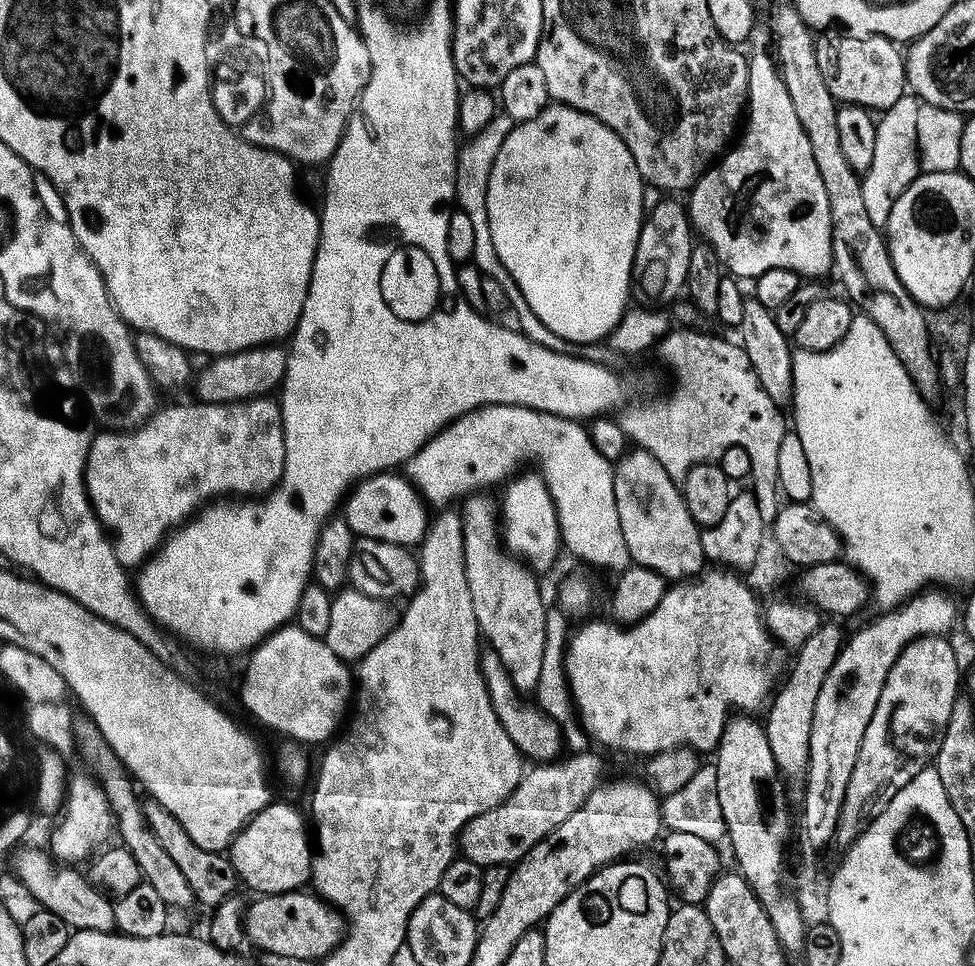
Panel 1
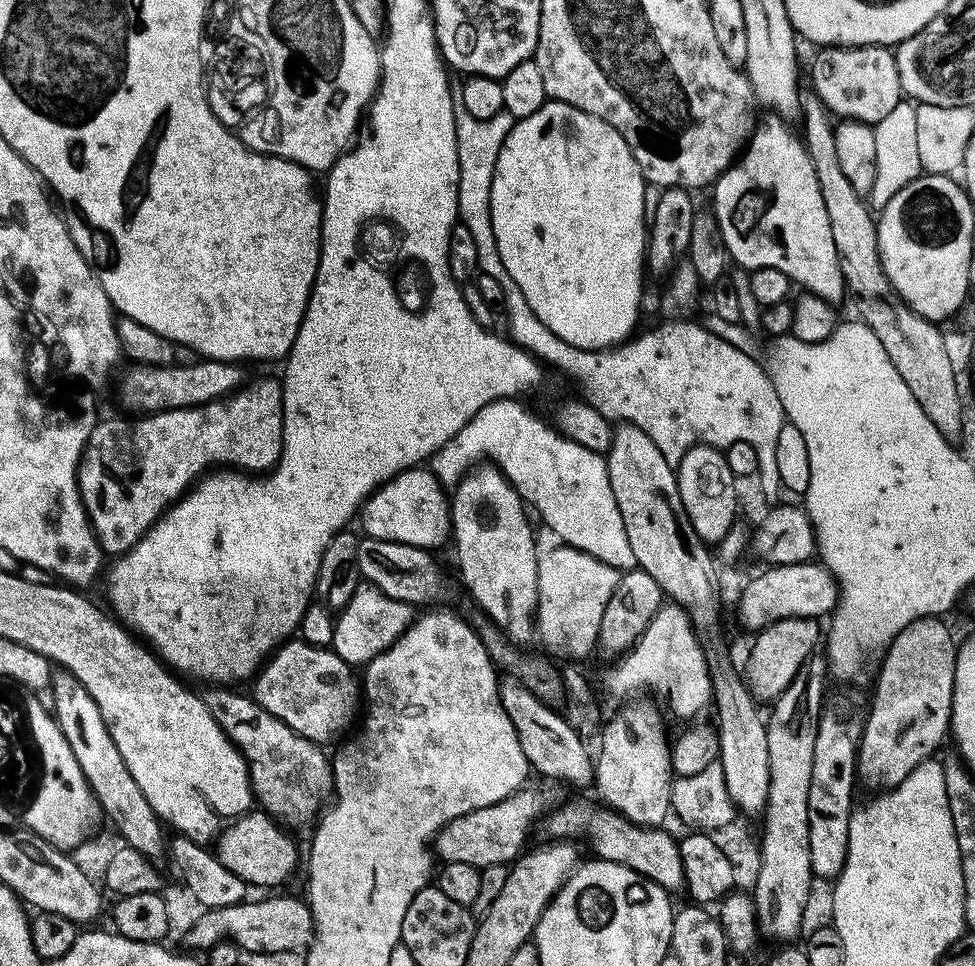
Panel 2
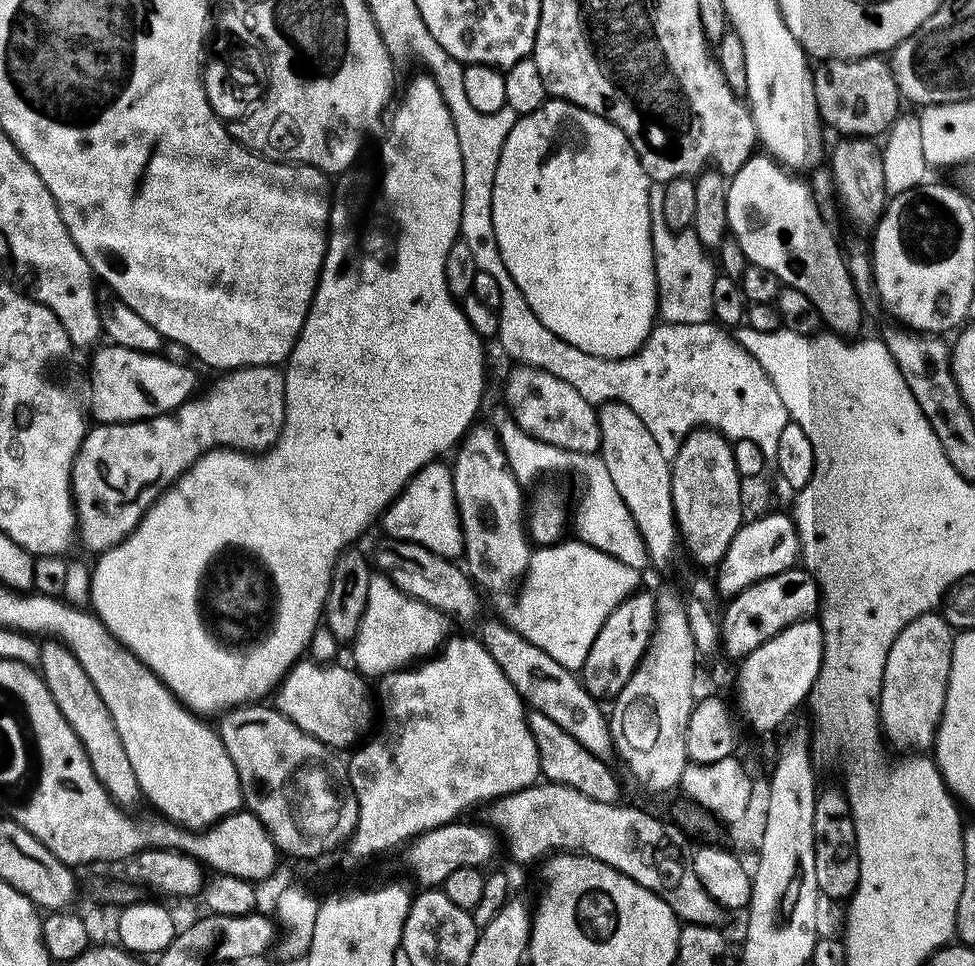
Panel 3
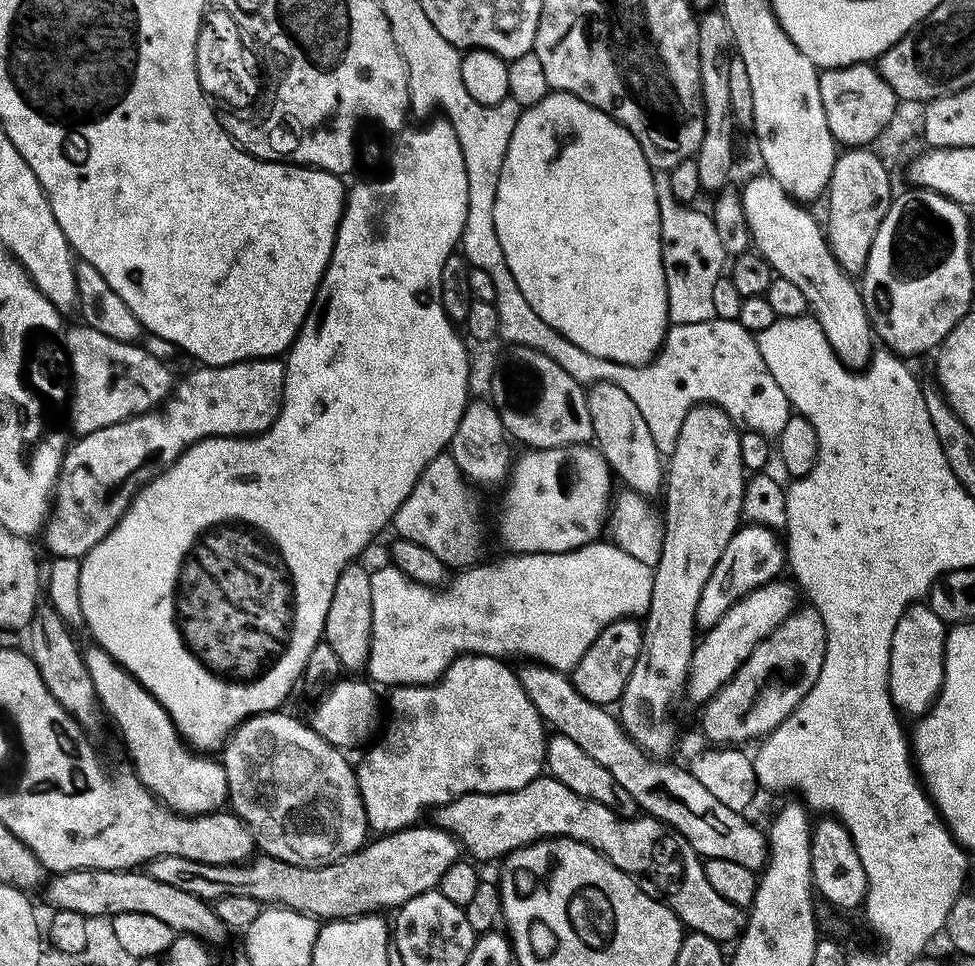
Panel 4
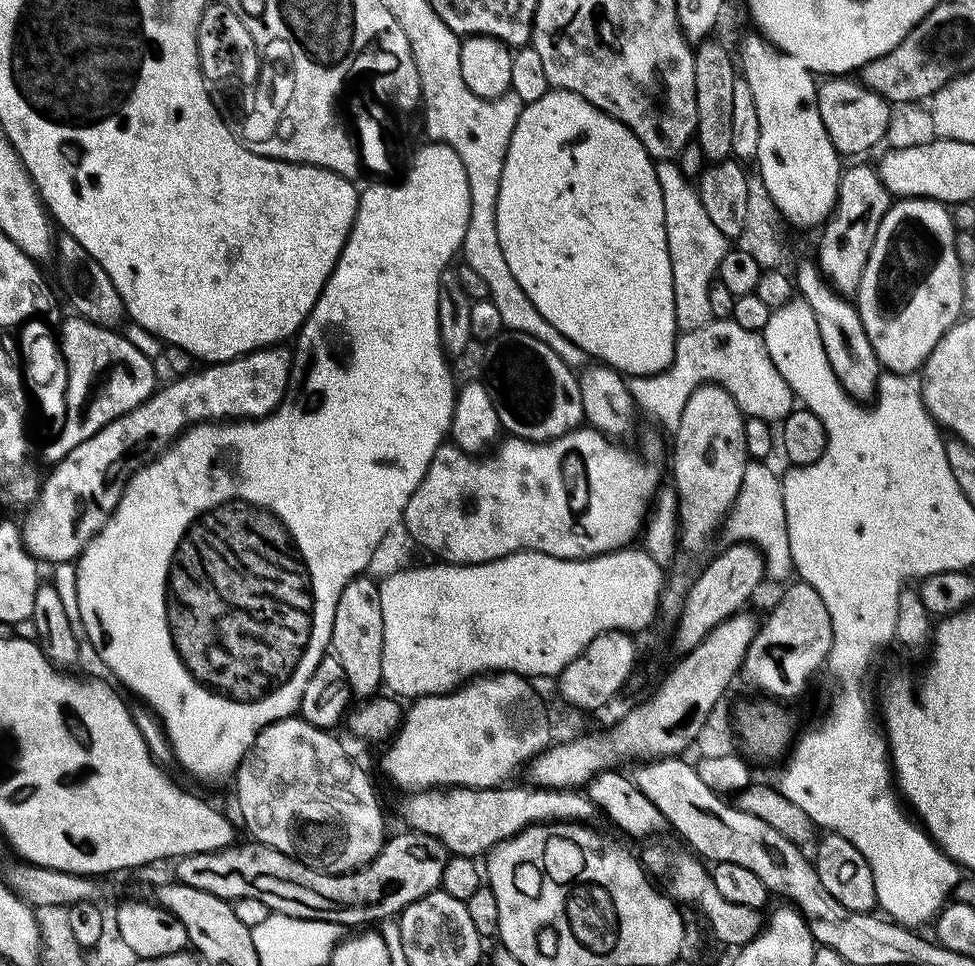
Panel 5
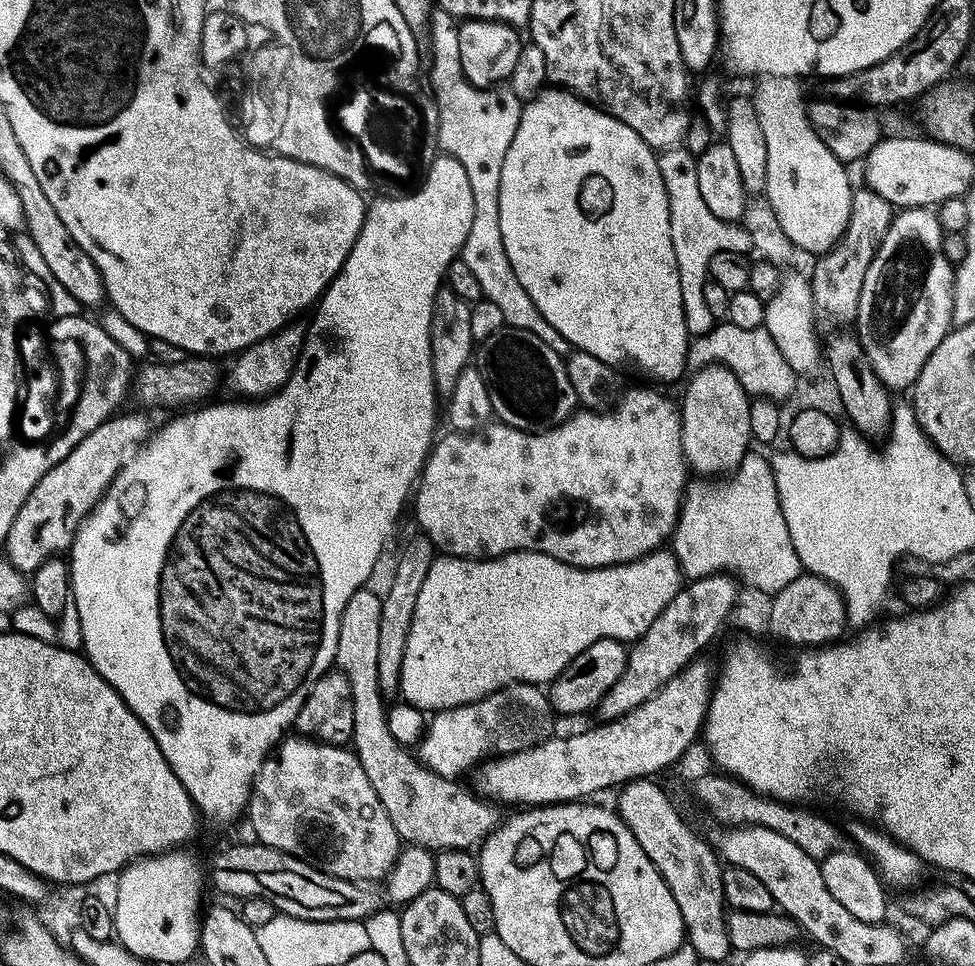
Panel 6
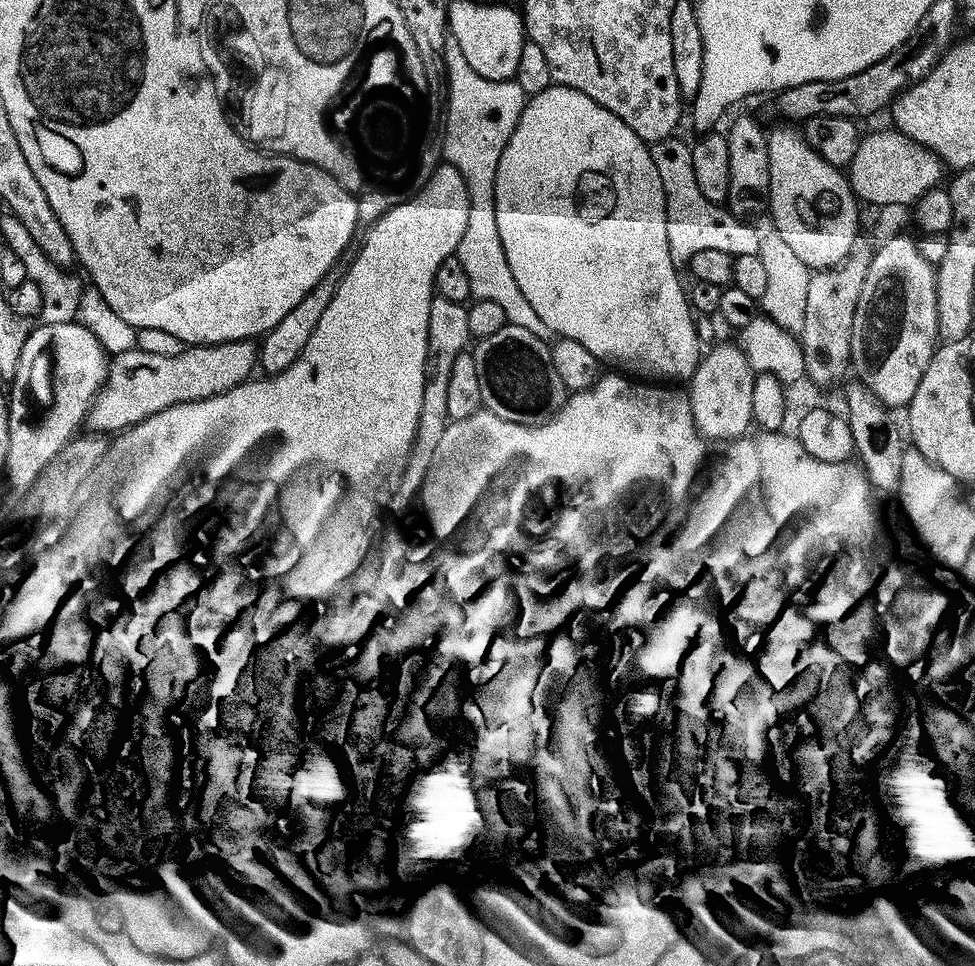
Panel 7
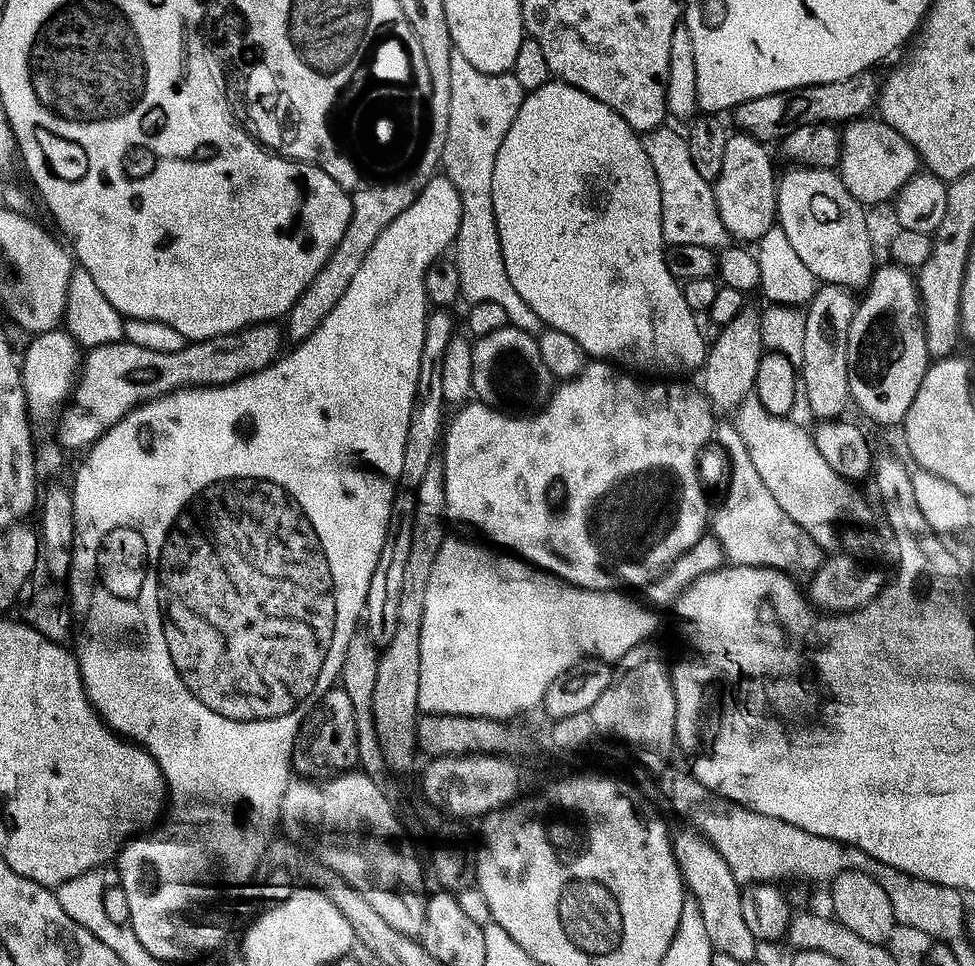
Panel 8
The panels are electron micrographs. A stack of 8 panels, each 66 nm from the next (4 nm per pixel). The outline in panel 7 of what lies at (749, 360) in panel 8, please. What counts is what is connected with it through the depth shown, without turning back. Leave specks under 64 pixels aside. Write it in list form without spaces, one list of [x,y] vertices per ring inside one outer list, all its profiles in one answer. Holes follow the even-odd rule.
[[[716,342],[712,348],[703,353],[700,365],[696,367],[690,383],[686,388],[686,395],[690,402],[690,410],[694,414],[694,426],[705,441],[738,440],[745,435],[748,427],[753,427],[751,402],[756,376],[752,371],[746,354],[739,343],[720,344]]]

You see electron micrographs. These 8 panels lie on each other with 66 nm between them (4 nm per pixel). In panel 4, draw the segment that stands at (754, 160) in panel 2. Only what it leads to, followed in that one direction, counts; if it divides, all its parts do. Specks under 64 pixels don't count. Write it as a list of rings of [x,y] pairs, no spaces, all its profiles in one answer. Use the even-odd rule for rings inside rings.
[[[759,174],[749,182],[740,192],[742,210],[746,216],[751,243],[755,251],[759,252],[768,265],[772,267],[775,275],[787,278],[789,282],[794,282],[798,290],[802,290],[802,295],[806,297],[808,312],[812,319],[822,326],[822,334],[826,334],[826,342],[834,350],[834,354],[841,360],[847,368],[853,370],[863,370],[867,368],[869,360],[872,359],[874,351],[874,333],[872,323],[868,321],[864,296],[860,293],[857,281],[838,266],[834,254],[828,245],[828,238],[825,229],[807,212],[803,203],[797,202],[774,182],[771,176]]]

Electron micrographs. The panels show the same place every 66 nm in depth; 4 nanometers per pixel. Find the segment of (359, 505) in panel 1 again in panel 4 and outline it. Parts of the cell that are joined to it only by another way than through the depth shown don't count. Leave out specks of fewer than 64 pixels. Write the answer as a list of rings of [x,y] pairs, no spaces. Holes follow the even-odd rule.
[[[441,454],[436,456],[430,462],[430,466],[426,466],[426,470],[422,470],[414,490],[410,490],[406,502],[402,502],[402,506],[396,511],[394,517],[395,535],[401,540],[409,540],[415,544],[426,546],[426,550],[430,550],[430,554],[434,554],[434,558],[438,558],[449,569],[463,570],[475,565],[481,559],[480,504],[471,491],[475,492],[458,470],[452,455]]]

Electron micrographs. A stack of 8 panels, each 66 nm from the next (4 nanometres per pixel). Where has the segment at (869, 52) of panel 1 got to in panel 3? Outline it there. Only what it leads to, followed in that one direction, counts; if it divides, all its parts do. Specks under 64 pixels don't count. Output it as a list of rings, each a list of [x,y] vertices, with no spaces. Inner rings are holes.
[[[879,55],[817,63],[812,81],[820,119],[829,129],[832,127],[834,131],[840,132],[836,134],[880,138],[901,115],[902,97],[896,79],[892,77],[892,65]]]

